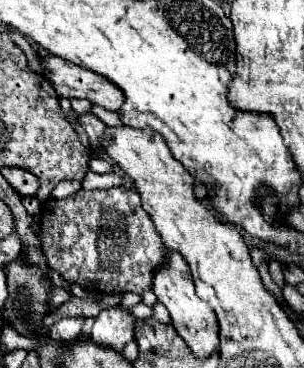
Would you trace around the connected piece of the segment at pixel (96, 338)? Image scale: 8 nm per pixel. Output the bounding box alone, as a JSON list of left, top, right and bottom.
[89,306,137,352]

